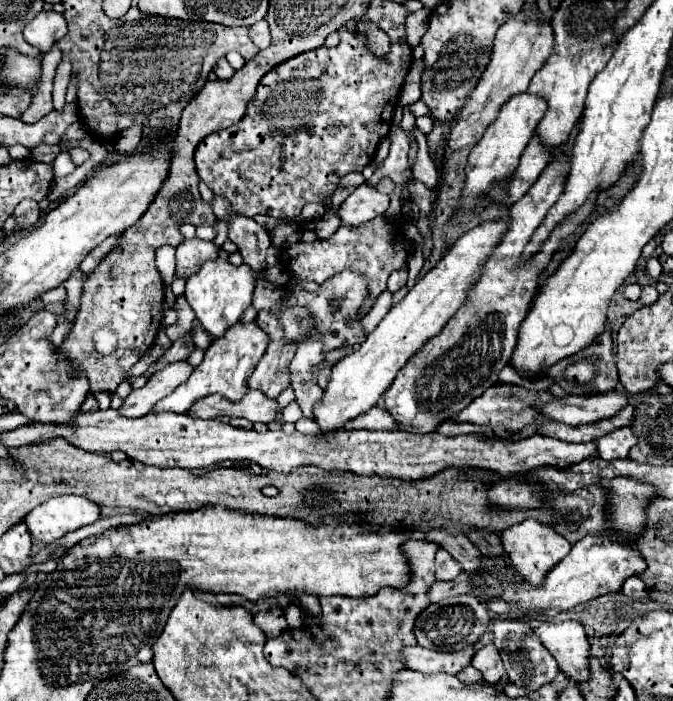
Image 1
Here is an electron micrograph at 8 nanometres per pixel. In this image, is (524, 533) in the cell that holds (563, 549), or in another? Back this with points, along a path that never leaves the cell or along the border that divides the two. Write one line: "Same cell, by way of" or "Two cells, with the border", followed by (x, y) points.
Same cell, by way of (538, 531)

